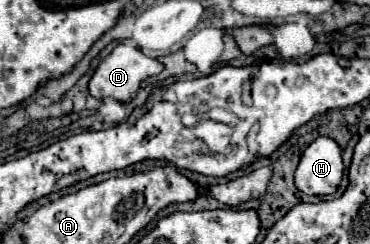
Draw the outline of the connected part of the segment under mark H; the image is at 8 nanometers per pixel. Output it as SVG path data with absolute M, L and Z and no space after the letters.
M332 138L314 140L302 154L296 170L296 188L304 194L334 194L344 174L342 150Z

